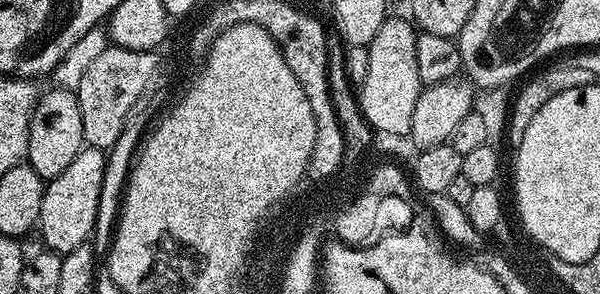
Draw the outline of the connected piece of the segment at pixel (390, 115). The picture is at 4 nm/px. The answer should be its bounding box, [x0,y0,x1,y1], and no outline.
[357,16,421,133]

